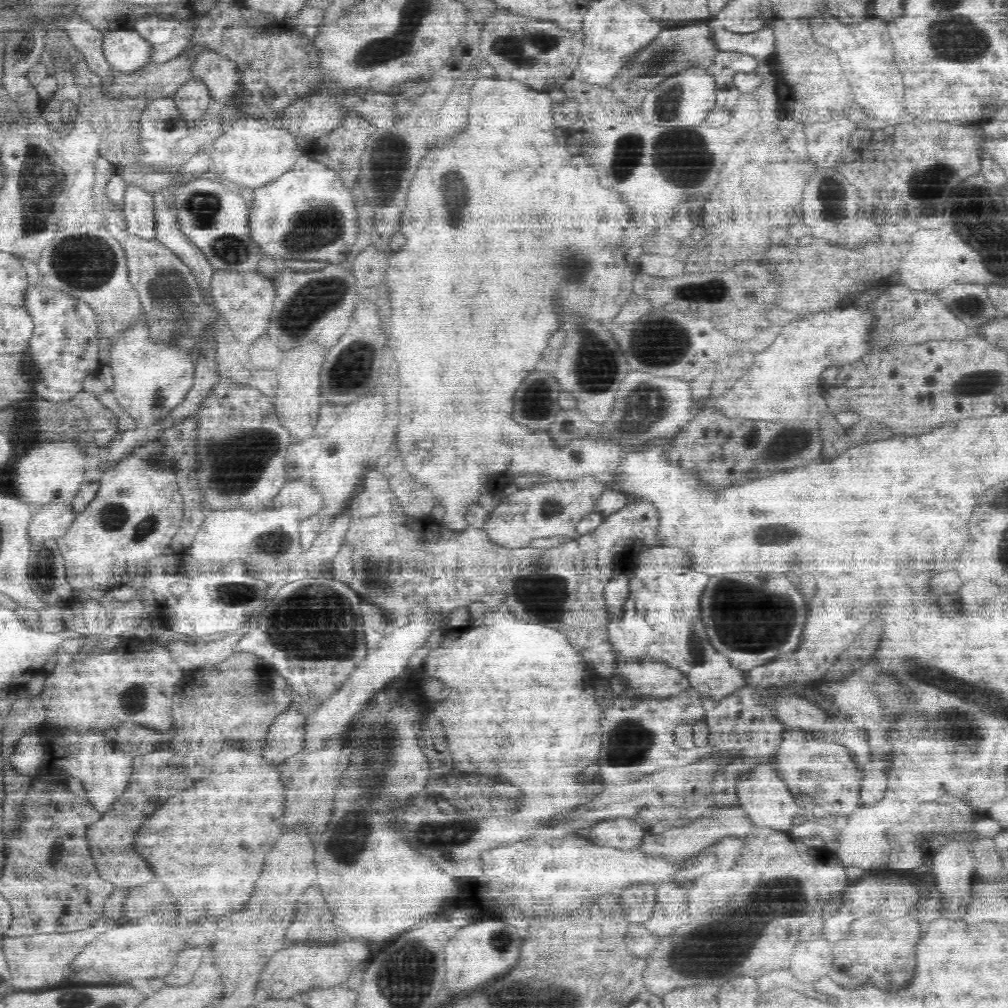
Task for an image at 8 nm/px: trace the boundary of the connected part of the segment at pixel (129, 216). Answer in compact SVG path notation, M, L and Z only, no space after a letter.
M128 188L124 200L124 227L128 233L144 240L155 239L155 207L150 193Z

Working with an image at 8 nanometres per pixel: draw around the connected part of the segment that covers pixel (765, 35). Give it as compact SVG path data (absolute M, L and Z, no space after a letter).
M766 24L760 30L750 34L734 34L725 30L716 30L716 41L720 51L730 50L750 54L760 64L764 64L766 56L774 50L774 35L770 24Z

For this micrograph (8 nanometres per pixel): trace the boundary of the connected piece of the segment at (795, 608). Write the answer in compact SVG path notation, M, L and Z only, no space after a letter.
M742 572L732 575L720 575L709 577L709 584L705 594L701 598L702 618L706 624L710 642L729 660L735 670L740 672L751 670L761 664L770 662L780 655L792 653L798 650L802 644L808 610L806 600L798 592L798 584L790 580L785 573L778 576L767 572Z

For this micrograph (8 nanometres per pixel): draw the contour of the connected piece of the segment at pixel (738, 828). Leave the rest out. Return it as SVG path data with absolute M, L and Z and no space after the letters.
M738 808L738 812L718 812L718 816L714 815L712 819L705 818L705 813L697 815L697 819L685 827L676 826L673 828L660 827L655 832L648 832L642 841L642 850L648 854L660 854L660 856L669 856L670 858L684 858L690 854L700 852L702 848L712 845L718 838L722 836L730 836L737 834L738 836L752 837L756 830L752 826L752 822L746 818L744 810Z

